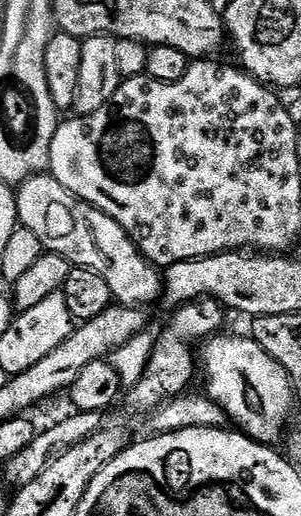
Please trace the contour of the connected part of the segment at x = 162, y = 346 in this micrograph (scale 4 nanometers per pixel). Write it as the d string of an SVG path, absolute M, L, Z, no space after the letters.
M211 297L198 298L196 302L186 302L172 311L173 315L169 318L169 327L153 338L153 350L150 352L149 362L145 365L145 371L142 376L131 387L133 393L133 402L137 406L149 406L148 408L156 408L162 402L168 401L170 398L184 394L190 389L189 381L193 378L193 358L195 362L195 350L193 354L193 342L200 343L202 340L208 339L210 336L216 335L217 330L225 322L227 311L221 303L215 301Z

